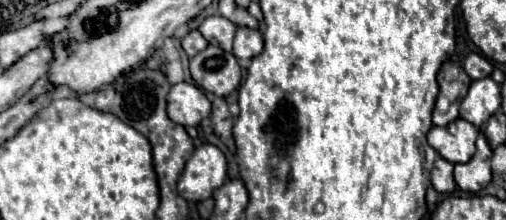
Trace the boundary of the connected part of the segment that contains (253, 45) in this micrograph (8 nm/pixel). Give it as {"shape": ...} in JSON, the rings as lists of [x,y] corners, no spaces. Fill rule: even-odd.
{"shape":[[[238,28],[236,32],[236,38],[234,38],[234,56],[238,58],[238,62],[242,66],[248,66],[248,62],[258,56],[264,48],[264,42],[262,42],[262,34],[258,30],[252,30],[252,28]]]}

